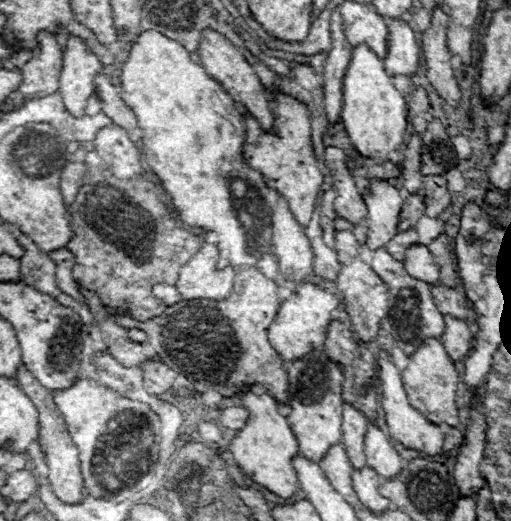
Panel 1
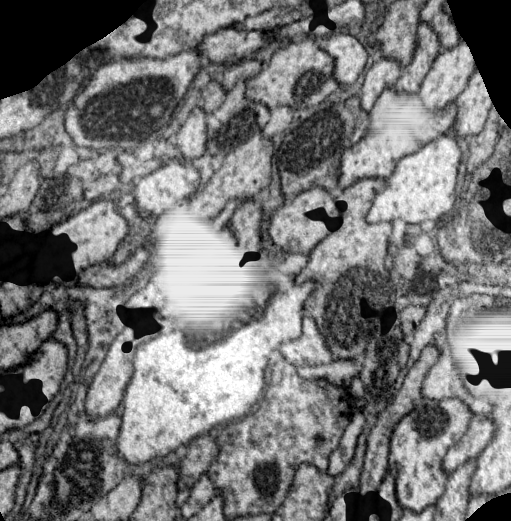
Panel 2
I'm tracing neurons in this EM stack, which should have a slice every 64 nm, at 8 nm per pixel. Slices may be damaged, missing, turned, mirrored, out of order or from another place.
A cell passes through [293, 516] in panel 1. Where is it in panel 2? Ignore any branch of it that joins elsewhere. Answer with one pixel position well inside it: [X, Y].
[473, 104]

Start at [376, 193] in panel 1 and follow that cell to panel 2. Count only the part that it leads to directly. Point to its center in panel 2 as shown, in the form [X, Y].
[159, 190]

